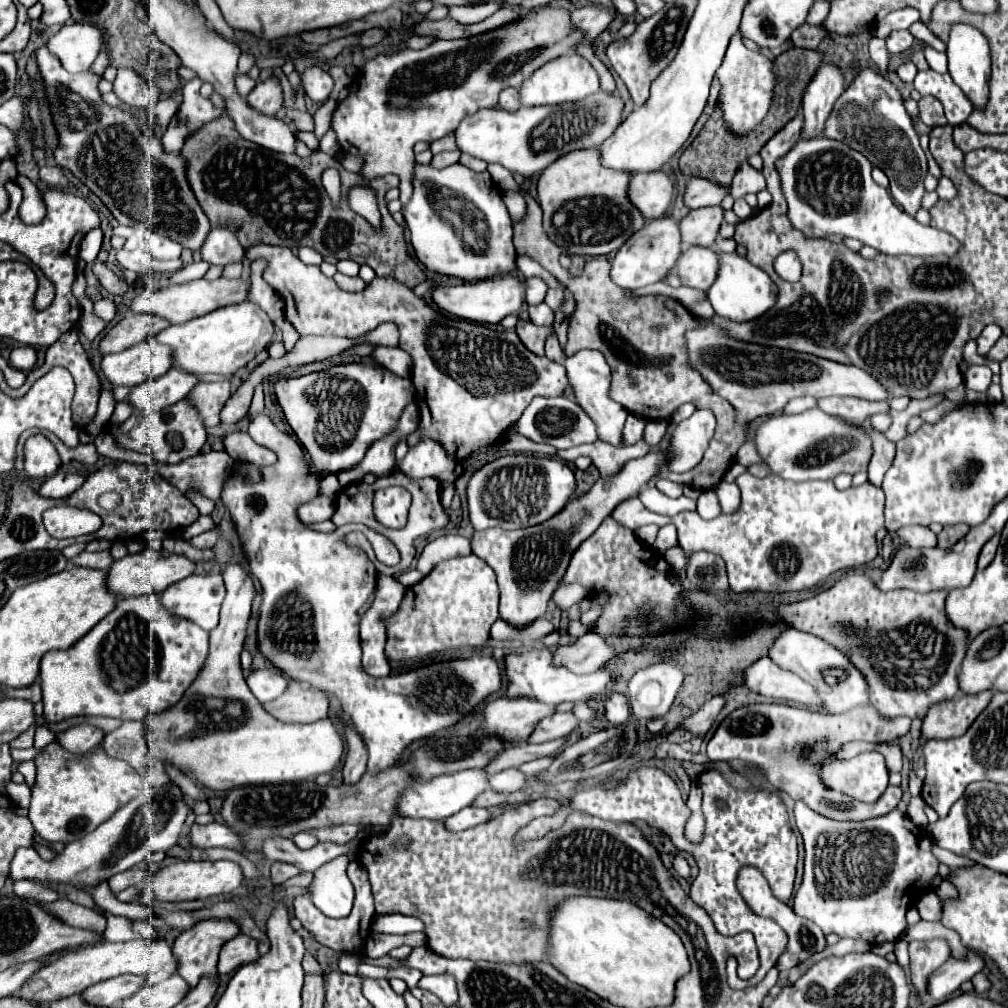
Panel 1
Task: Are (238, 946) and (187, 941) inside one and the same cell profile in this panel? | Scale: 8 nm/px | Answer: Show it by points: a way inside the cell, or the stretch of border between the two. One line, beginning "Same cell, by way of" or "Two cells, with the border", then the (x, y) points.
Two cells, with the border (218, 976), (217, 963), (219, 951), (223, 948), (225, 941), (231, 940), (233, 937), (238, 936), (240, 932)

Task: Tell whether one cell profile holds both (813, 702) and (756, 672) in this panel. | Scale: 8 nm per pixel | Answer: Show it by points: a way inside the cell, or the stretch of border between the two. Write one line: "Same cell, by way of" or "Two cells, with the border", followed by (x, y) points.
Same cell, by way of (785, 684)

